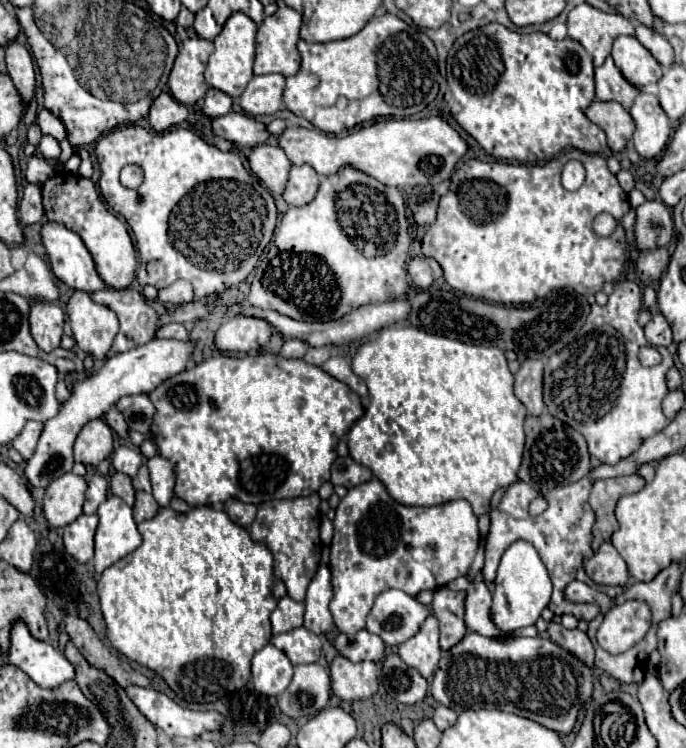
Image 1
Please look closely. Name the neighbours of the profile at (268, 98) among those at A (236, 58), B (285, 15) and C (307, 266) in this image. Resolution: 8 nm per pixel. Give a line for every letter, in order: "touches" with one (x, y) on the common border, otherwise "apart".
A: touches (244, 88)
B: touches (271, 73)
C: apart

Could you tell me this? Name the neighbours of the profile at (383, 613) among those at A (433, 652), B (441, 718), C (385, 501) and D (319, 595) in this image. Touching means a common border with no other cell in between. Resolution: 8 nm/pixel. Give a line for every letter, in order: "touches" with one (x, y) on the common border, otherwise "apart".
A: touches (416, 634)
B: apart
C: touches (381, 593)
D: apart

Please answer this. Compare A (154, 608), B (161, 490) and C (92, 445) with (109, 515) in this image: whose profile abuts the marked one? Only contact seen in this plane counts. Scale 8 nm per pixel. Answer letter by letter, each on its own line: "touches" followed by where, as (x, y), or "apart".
A: touches (129, 553)
B: apart
C: apart

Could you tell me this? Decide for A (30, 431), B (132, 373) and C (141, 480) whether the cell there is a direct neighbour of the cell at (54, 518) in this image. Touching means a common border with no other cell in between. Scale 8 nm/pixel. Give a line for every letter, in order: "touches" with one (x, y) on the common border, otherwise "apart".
A: apart
B: touches (57, 477)
C: apart

